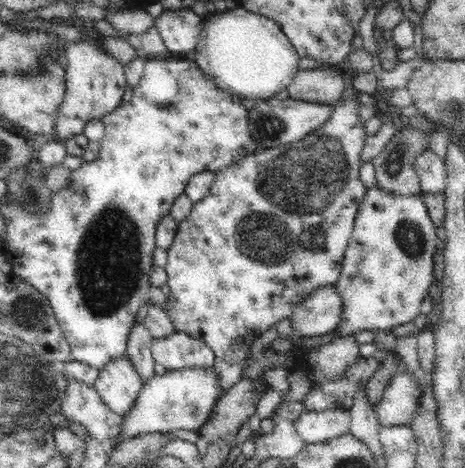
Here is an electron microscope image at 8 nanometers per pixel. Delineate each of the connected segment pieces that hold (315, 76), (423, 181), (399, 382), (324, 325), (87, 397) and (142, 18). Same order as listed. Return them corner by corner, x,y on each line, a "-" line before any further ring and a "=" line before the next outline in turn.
322,66
316,69
300,69
287,90
292,100
332,105
342,96
343,86
340,72
330,66
=
424,149
413,163
422,193
442,193
445,190
445,164
432,149
=
404,371
390,378
382,398
373,404
373,411
382,426
410,426
418,406
420,383
414,373
=
335,284
316,289
289,316
293,332
300,336
322,336
339,324
343,302
=
67,379
59,412
69,421
80,422
88,434
103,444
122,430
122,417
104,404
98,391
74,379
=
123,8
119,12
111,12
107,10
106,22
110,23
110,26
123,35
128,37
130,34
136,33
141,36
144,32
147,32
153,25
155,25
155,19
146,10
140,9
126,9

